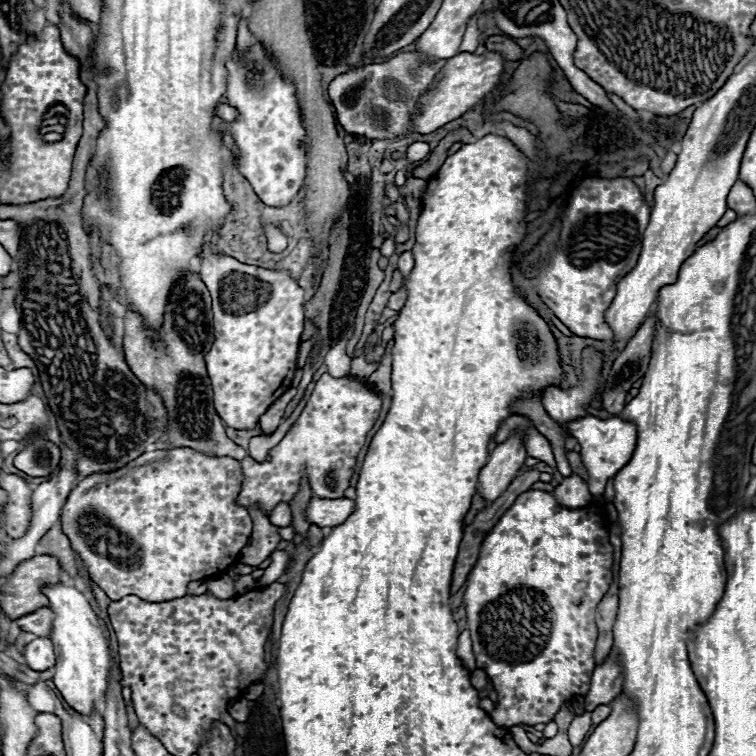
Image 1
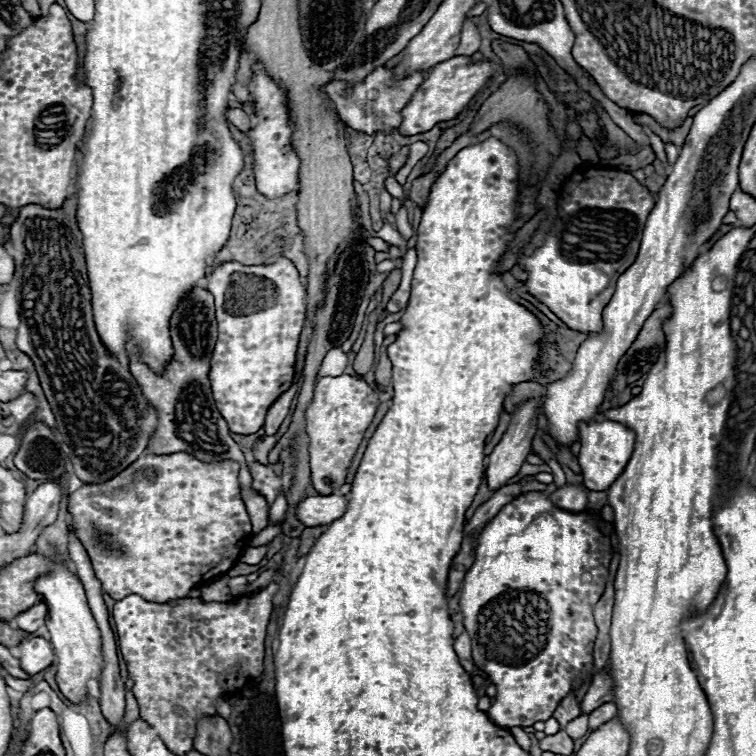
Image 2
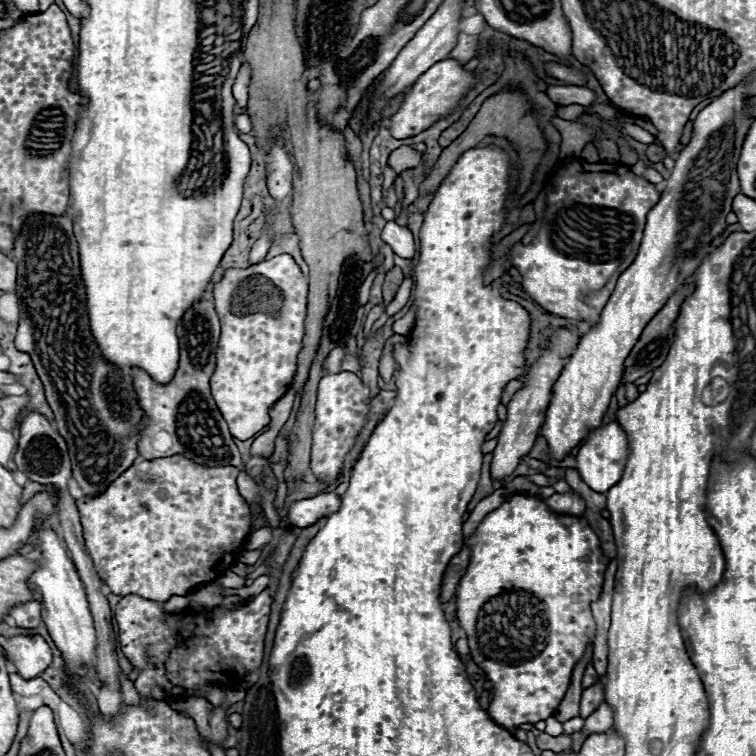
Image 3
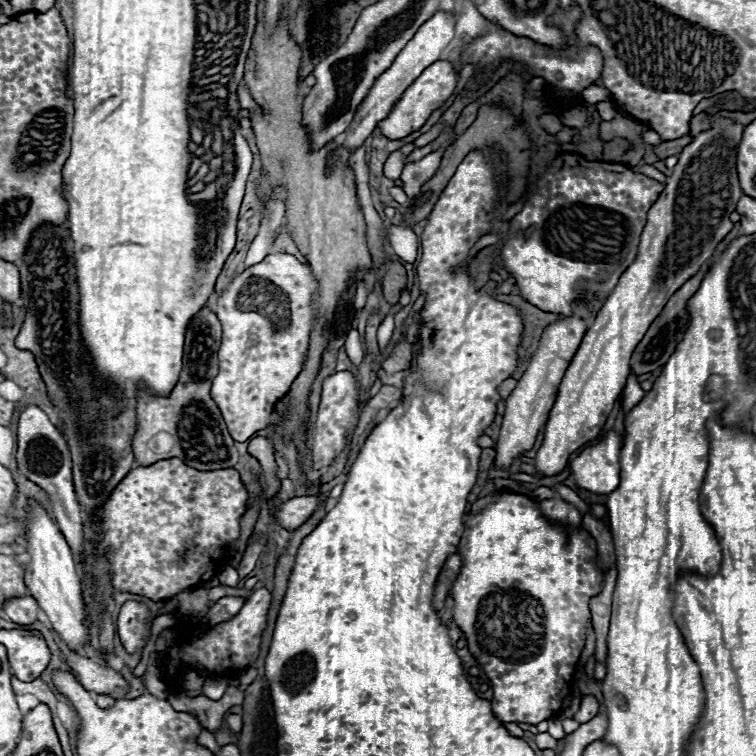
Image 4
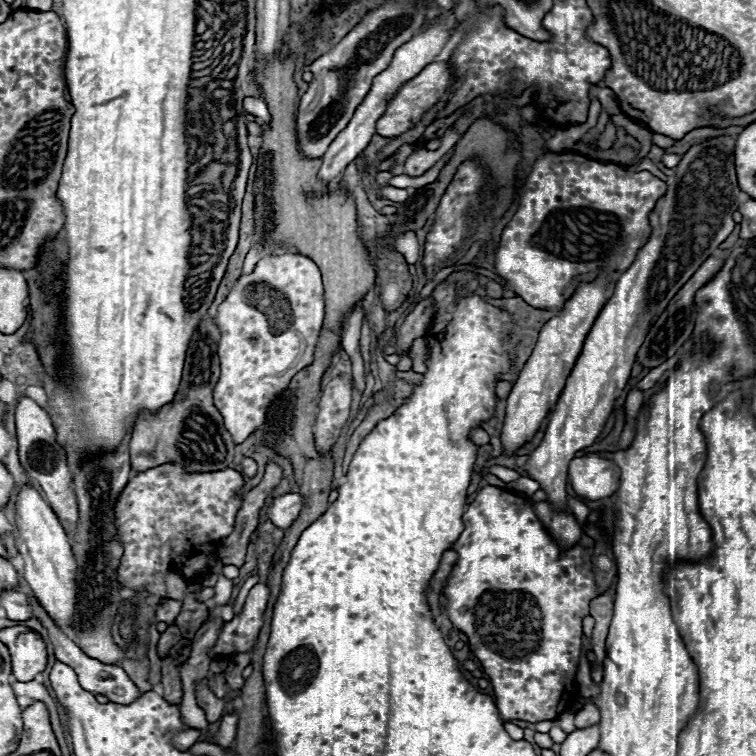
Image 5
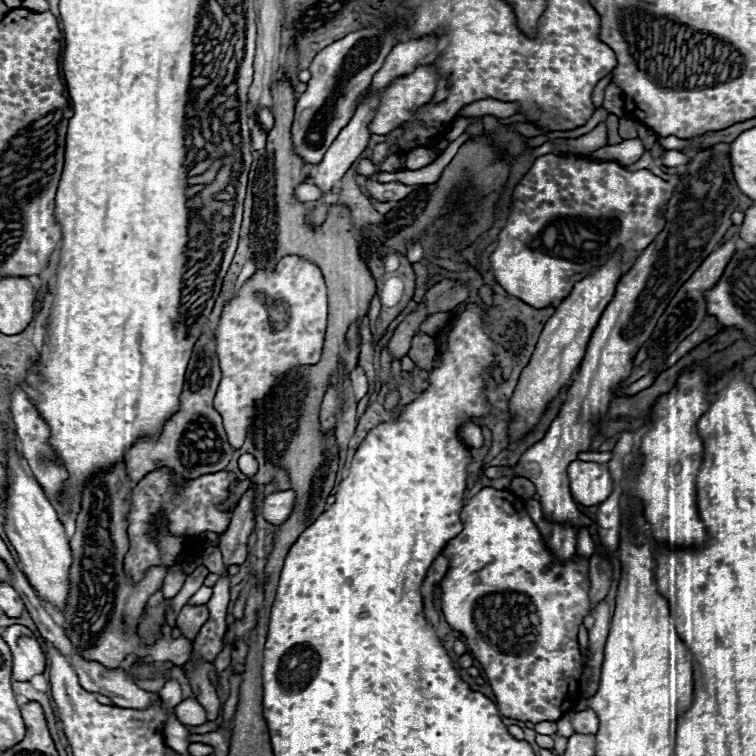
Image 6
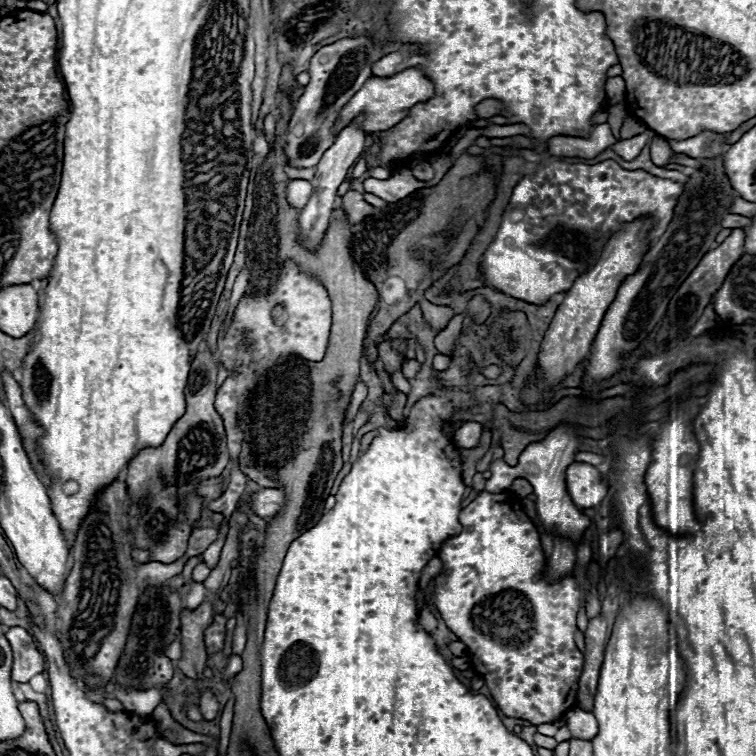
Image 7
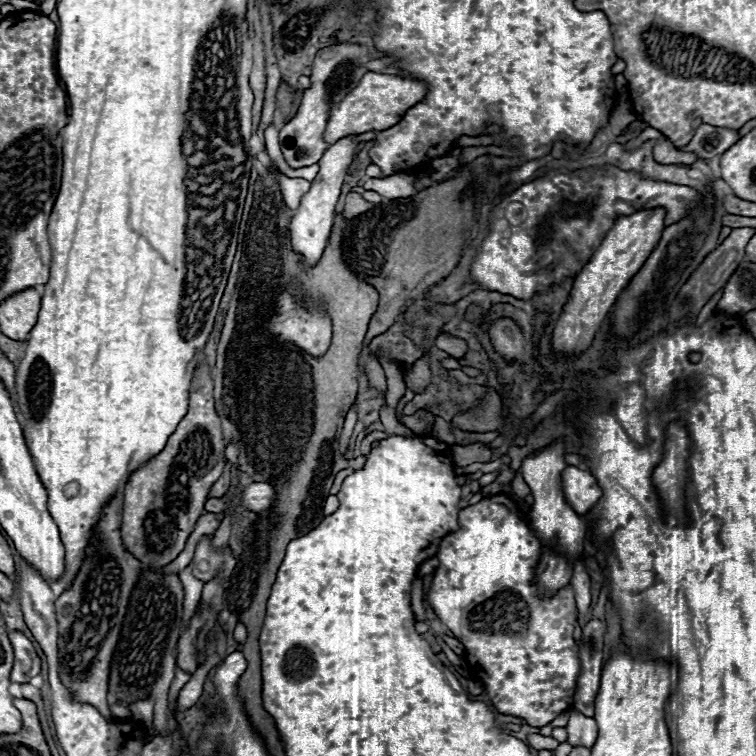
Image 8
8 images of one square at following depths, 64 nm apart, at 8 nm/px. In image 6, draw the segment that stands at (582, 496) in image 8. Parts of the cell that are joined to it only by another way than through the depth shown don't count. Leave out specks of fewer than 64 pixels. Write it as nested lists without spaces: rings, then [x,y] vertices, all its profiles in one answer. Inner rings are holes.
[[[574,460],[568,466],[570,490],[580,506],[596,506],[612,492],[612,478],[608,466]]]

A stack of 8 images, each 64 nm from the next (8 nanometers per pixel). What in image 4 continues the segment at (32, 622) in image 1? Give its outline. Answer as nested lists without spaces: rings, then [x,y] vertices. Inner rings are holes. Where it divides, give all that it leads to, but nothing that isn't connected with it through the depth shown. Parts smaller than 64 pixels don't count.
[[[16,596],[4,602],[4,612],[16,624],[32,624],[36,620],[38,604],[32,596]]]

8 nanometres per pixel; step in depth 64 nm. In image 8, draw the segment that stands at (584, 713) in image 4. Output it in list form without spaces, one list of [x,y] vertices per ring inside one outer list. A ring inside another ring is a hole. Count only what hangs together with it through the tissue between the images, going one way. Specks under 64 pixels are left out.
[[[570,712],[570,720],[566,724],[568,730],[568,744],[570,746],[584,746],[584,748],[592,748],[598,736],[598,728],[594,718],[588,716],[580,716],[578,712]]]

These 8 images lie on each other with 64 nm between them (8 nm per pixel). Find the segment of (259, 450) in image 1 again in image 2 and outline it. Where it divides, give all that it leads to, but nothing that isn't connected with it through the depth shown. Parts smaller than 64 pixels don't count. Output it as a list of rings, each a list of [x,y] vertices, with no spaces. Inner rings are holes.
[[[278,431],[278,433],[276,433],[274,436],[261,437],[260,440],[254,444],[254,448],[252,448],[252,450],[254,450],[254,456],[258,458],[258,462],[260,462],[260,464],[270,464],[268,462],[268,452],[274,448],[279,439],[279,433],[280,431]]]

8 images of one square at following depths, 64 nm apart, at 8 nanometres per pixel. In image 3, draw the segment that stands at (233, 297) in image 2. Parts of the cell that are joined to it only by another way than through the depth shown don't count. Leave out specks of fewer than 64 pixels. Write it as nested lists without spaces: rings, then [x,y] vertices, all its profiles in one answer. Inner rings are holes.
[[[278,254],[244,270],[232,268],[218,284],[214,284],[214,304],[222,324],[222,334],[216,348],[216,372],[210,380],[212,398],[228,422],[232,436],[238,440],[248,440],[270,424],[270,408],[288,392],[292,384],[304,338],[306,296],[308,278],[290,254]]]

